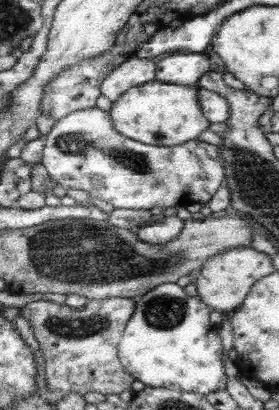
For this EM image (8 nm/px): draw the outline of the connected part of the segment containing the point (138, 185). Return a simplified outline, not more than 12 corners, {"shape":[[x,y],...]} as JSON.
{"shape":[[80,110],[46,135],[42,164],[115,208],[212,200],[218,146],[126,138]]}

